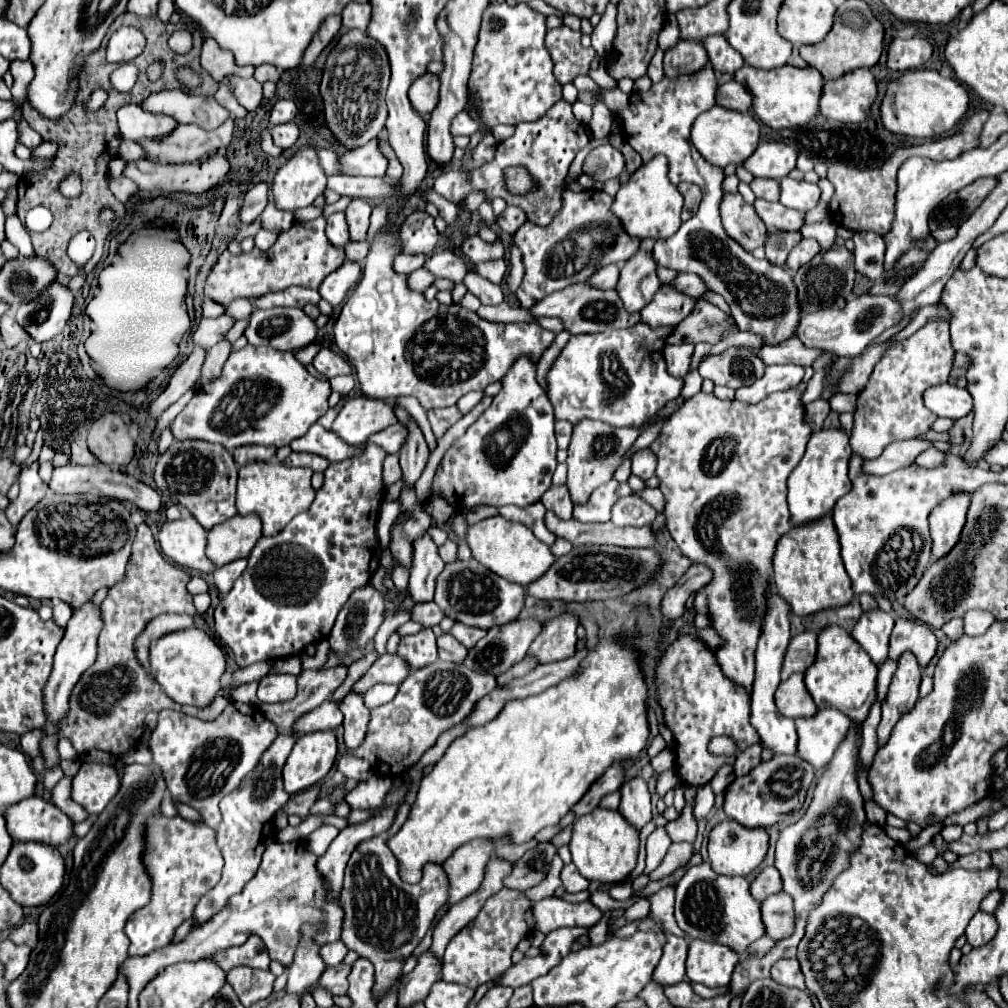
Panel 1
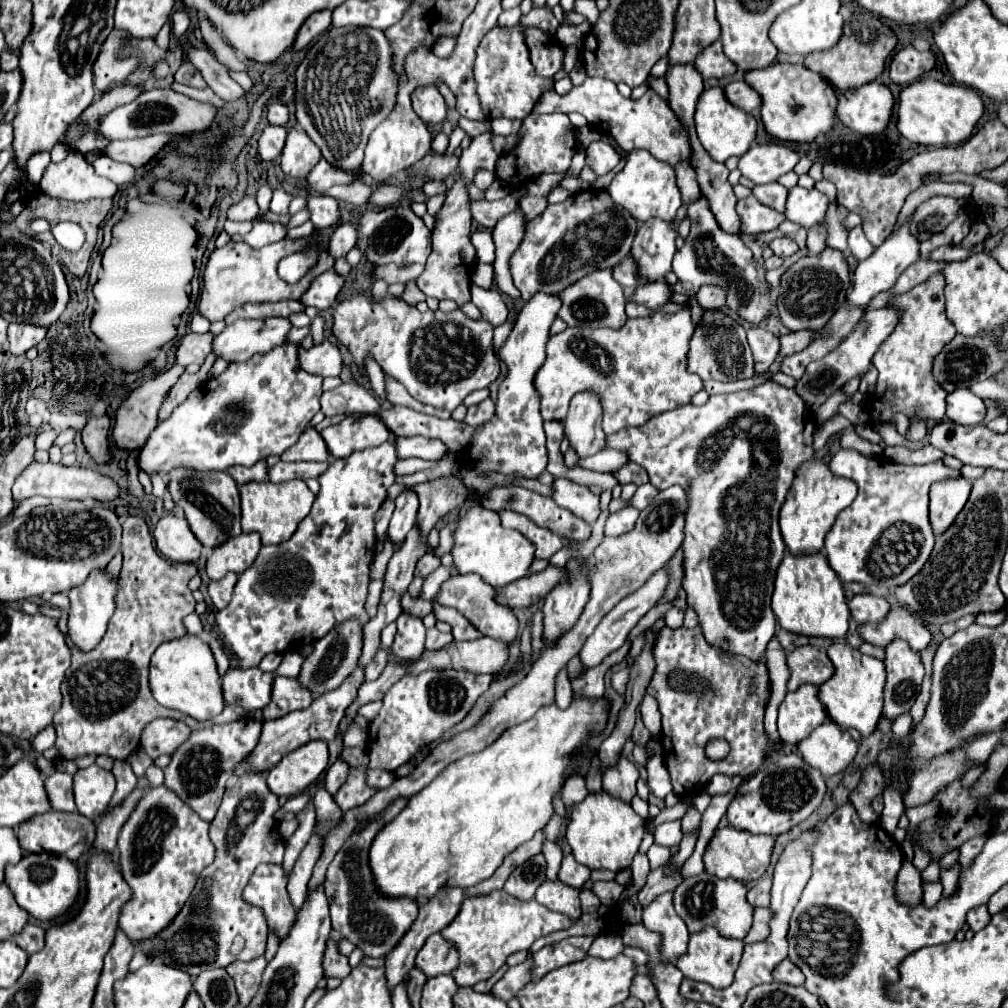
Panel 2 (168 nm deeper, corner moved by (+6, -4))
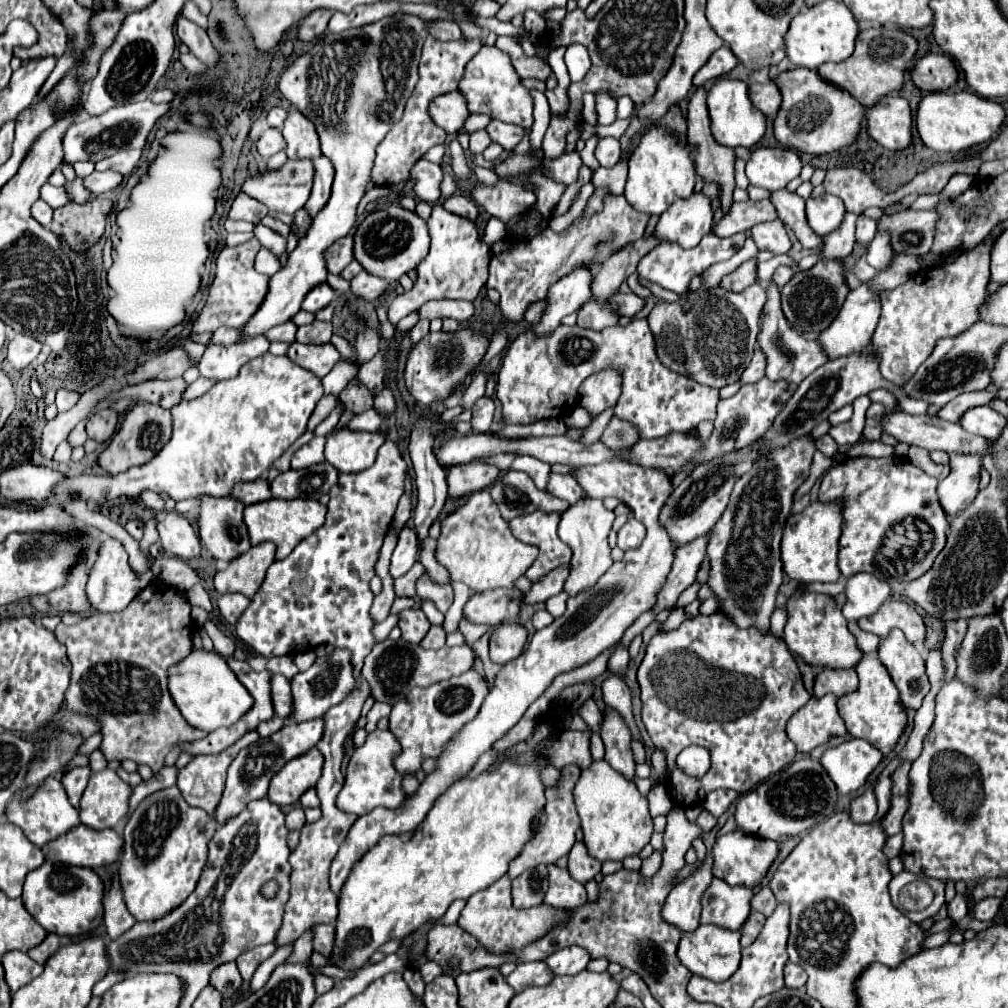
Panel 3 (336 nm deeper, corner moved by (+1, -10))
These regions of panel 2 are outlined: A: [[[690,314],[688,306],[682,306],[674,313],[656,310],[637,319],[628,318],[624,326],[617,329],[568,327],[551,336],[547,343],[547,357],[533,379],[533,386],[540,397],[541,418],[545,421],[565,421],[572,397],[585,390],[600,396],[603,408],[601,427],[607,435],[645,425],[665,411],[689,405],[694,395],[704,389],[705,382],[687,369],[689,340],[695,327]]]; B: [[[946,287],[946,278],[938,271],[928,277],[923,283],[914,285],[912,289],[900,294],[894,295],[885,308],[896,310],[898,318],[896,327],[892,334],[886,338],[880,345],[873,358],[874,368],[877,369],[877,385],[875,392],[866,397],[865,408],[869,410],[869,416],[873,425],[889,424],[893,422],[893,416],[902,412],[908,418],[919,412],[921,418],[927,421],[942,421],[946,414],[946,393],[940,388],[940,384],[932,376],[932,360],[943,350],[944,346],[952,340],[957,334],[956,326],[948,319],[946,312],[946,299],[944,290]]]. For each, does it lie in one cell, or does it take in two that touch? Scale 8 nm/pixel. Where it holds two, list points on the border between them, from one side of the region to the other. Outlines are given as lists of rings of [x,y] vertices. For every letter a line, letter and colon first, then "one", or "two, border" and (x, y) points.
A: one
B: one

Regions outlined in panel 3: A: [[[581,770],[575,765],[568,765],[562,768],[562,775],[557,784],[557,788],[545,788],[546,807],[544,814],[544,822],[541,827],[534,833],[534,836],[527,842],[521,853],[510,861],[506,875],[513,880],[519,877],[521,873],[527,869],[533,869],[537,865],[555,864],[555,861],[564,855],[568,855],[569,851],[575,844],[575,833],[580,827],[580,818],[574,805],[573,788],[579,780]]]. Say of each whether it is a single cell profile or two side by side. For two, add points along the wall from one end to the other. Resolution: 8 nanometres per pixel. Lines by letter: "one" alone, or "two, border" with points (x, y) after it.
A: one

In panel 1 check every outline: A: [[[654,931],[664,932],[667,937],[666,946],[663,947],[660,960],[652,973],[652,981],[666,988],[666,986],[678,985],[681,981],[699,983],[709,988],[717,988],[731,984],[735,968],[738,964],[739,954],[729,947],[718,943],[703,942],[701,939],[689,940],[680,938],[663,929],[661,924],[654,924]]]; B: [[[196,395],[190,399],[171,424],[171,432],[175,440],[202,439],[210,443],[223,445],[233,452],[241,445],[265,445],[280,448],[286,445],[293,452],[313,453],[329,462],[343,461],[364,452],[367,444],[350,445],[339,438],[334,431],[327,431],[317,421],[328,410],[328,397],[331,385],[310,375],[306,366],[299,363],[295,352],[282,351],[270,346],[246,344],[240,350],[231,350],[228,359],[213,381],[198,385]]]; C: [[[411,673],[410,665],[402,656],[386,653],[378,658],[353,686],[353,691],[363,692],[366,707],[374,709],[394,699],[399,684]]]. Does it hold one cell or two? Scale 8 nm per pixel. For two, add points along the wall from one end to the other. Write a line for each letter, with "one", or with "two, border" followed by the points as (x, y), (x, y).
A: two, border (689, 940), (684, 962), (684, 977), (686, 979)
B: two, border (316, 423), (304, 434), (294, 438), (288, 444)
C: two, border (398, 684), (378, 682), (363, 692)

